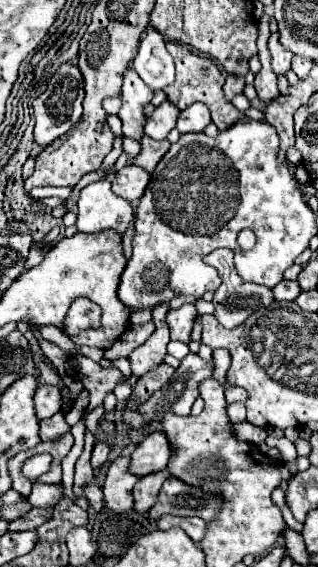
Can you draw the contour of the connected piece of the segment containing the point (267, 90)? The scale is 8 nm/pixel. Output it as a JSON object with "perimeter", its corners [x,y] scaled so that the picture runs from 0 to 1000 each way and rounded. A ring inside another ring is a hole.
{"perimeter":[[[818,39],[811,42],[811,99],[818,99],[818,109],[824,109],[824,120],[818,127],[805,131],[805,141],[799,141],[799,155],[811,162],[811,173],[824,180],[849,180],[874,169],[874,152],[868,152],[868,131],[849,116],[849,92],[843,92],[843,63],[849,63],[849,53],[843,53],[843,39]]]}

